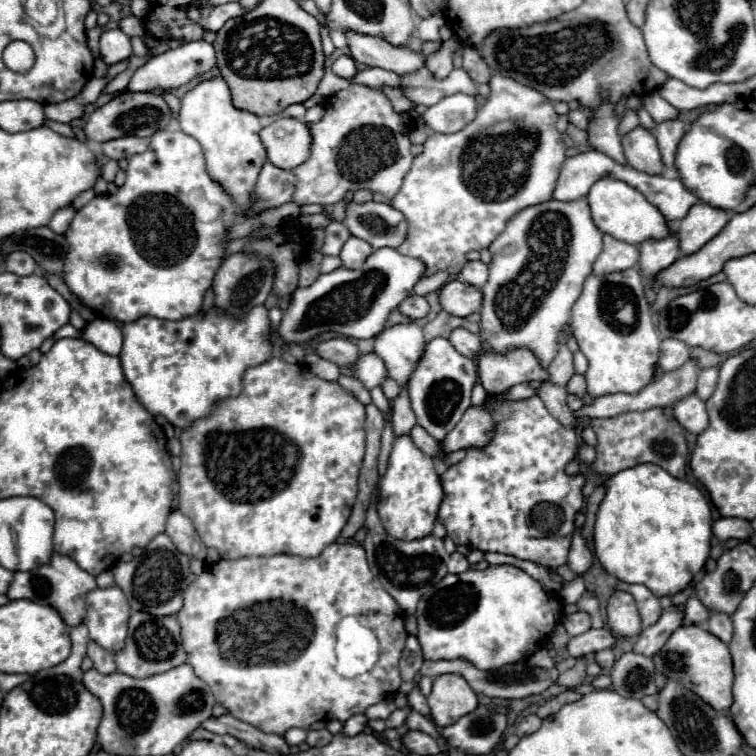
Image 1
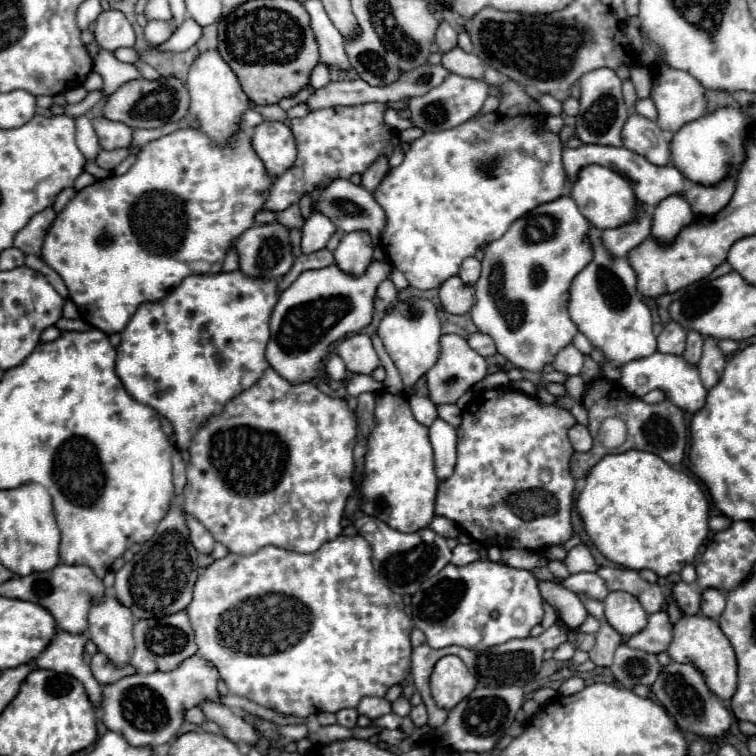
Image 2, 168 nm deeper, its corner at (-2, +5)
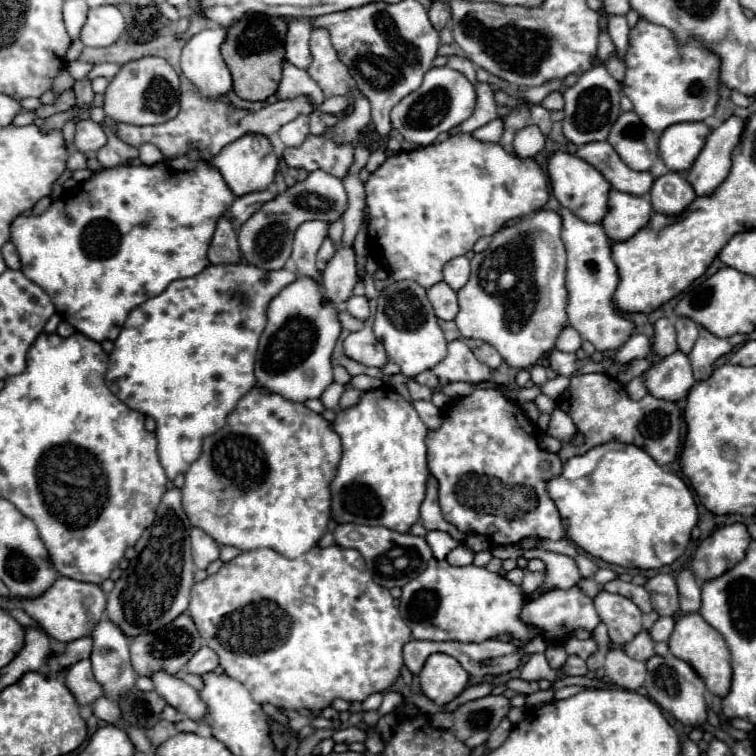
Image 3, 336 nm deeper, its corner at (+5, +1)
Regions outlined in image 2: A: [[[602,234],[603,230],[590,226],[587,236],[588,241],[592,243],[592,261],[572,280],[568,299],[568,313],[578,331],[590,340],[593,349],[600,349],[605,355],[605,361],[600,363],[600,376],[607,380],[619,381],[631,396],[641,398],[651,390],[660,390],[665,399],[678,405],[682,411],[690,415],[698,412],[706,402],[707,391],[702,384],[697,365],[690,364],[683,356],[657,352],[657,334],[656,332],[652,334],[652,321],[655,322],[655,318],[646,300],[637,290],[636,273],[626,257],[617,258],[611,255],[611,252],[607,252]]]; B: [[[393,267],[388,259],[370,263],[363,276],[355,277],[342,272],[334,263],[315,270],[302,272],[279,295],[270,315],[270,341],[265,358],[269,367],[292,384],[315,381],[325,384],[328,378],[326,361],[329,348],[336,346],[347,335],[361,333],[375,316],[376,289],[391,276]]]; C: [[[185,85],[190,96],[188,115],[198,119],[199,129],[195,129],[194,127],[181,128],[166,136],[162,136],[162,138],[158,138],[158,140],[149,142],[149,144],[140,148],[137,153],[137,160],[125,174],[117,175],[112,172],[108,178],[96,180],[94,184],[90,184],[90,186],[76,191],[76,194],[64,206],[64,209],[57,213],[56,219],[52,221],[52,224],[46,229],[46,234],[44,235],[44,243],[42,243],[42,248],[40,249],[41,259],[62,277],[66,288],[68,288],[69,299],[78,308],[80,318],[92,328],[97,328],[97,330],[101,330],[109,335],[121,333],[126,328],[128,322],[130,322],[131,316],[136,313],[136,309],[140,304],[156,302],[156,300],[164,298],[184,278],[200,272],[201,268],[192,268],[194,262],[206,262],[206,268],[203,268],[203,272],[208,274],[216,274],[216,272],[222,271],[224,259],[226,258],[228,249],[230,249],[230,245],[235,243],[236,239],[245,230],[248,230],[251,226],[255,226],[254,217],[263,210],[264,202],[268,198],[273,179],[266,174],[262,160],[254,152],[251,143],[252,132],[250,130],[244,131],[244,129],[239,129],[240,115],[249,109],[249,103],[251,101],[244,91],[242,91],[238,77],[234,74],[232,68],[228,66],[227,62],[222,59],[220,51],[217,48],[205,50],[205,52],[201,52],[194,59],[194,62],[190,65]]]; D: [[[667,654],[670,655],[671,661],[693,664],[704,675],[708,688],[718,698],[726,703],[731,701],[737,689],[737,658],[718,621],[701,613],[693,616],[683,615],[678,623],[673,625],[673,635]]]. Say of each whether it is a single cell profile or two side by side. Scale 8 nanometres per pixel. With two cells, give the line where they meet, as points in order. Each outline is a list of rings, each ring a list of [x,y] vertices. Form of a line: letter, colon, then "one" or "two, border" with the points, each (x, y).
A: two, border (656, 351), (645, 357), (639, 357), (626, 362), (619, 369), (619, 380)
B: one
C: two, border (238, 128), (229, 139), (219, 143), (198, 129)
D: one

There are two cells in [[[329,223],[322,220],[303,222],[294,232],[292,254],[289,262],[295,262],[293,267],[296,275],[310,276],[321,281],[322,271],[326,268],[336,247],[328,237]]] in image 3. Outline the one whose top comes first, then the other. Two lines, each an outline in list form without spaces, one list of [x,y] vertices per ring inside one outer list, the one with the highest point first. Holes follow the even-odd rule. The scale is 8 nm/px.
[[[322,220],[303,222],[294,232],[292,254],[289,262],[295,262],[293,267],[296,275],[310,276],[321,281],[322,272],[316,267],[316,255],[325,238],[328,237],[329,223]]]
[[[329,237],[325,238],[316,255],[316,267],[319,272],[322,272],[323,269],[326,268],[326,264],[328,264],[329,260],[331,260],[331,257],[333,257],[335,252],[336,247],[333,245],[333,242],[331,242]]]

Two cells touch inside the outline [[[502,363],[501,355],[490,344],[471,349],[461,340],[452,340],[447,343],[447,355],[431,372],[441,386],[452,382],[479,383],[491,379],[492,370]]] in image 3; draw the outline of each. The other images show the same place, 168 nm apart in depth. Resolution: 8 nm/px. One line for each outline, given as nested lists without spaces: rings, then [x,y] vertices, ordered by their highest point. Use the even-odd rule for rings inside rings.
[[[461,340],[447,343],[447,355],[431,372],[441,386],[452,382],[479,383],[492,378],[492,369],[479,362],[472,349]]]
[[[481,344],[477,348],[472,349],[472,351],[473,355],[479,360],[479,362],[482,362],[492,370],[497,369],[502,363],[504,363],[499,352],[497,352],[495,348],[492,348],[490,344]]]

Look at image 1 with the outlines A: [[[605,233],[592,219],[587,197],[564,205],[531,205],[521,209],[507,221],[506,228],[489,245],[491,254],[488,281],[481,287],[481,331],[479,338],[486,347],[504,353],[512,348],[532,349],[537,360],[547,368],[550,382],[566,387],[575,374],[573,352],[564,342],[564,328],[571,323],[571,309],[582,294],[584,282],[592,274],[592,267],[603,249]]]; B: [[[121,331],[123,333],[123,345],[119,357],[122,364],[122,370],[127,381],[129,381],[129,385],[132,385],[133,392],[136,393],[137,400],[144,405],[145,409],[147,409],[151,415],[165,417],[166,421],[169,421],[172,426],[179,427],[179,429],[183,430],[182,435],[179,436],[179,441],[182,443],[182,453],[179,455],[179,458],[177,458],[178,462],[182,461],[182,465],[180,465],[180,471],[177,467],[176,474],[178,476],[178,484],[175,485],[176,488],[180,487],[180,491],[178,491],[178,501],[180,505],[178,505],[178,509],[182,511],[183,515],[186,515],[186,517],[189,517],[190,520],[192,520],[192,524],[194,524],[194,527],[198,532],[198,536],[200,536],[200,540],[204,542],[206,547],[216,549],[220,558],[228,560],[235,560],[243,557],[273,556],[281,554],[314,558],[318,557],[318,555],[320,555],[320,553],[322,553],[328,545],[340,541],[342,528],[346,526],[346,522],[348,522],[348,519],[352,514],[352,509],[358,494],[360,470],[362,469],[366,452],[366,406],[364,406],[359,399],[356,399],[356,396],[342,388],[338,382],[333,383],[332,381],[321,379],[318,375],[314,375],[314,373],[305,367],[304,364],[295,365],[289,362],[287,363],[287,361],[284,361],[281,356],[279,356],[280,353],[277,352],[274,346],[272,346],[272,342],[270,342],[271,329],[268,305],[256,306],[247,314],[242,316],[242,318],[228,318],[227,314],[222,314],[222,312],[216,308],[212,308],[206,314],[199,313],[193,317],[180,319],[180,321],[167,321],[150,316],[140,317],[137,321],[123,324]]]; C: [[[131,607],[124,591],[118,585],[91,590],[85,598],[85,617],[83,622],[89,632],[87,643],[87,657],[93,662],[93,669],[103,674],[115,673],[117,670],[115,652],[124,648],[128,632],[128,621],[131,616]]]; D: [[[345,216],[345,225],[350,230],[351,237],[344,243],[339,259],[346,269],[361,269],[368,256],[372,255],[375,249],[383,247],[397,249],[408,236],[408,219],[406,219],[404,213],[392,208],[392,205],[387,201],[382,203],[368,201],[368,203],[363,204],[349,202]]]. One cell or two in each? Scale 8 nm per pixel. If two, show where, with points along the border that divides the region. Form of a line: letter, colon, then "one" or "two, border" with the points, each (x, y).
A: two, border (563, 340), (555, 354), (547, 367)
B: two, border (276, 351), (243, 373), (237, 394), (221, 398), (206, 416), (196, 418), (183, 430)
C: two, border (89, 640), (94, 640), (101, 647), (114, 652)
D: two, border (351, 236), (357, 236), (365, 240), (374, 249)

